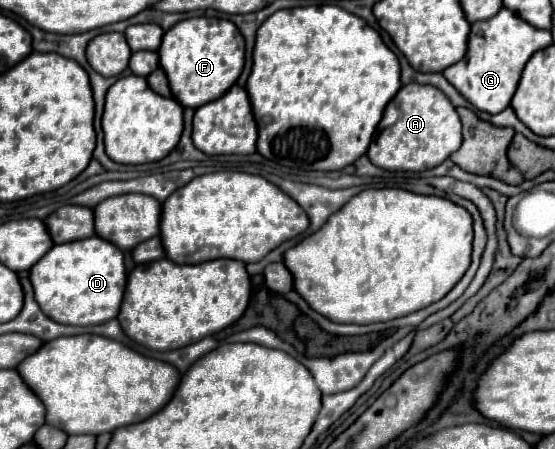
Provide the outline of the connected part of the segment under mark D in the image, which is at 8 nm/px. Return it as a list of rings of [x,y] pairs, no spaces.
[[[98,235],[54,245],[36,267],[30,271],[36,301],[40,309],[64,325],[100,325],[114,319],[120,311],[120,303],[126,291],[126,265],[124,253]]]

